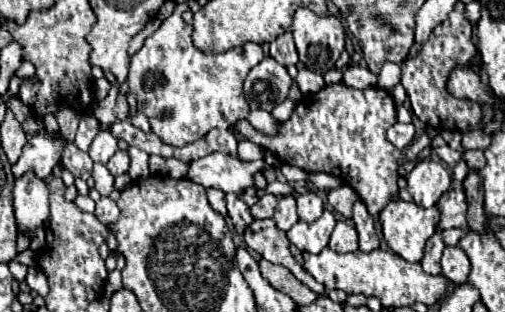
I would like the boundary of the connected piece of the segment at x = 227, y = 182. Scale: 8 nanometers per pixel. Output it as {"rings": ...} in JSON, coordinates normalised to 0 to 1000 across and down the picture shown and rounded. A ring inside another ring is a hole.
{"rings":[[[420,487],[396,513],[376,519],[372,571],[400,596],[420,596],[440,615],[463,615],[475,622],[487,603],[503,596],[503,558],[531,545],[535,526],[523,513],[507,519],[483,519],[467,500]]]}

